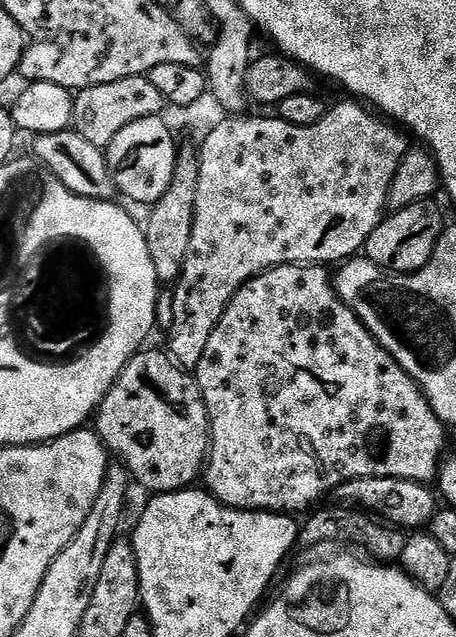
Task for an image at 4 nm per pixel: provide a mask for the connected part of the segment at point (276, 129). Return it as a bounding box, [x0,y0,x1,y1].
[167,98,410,372]

